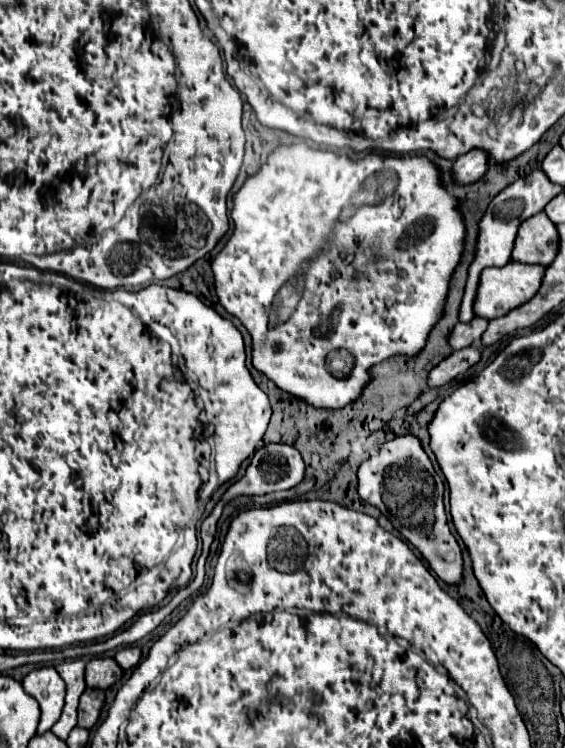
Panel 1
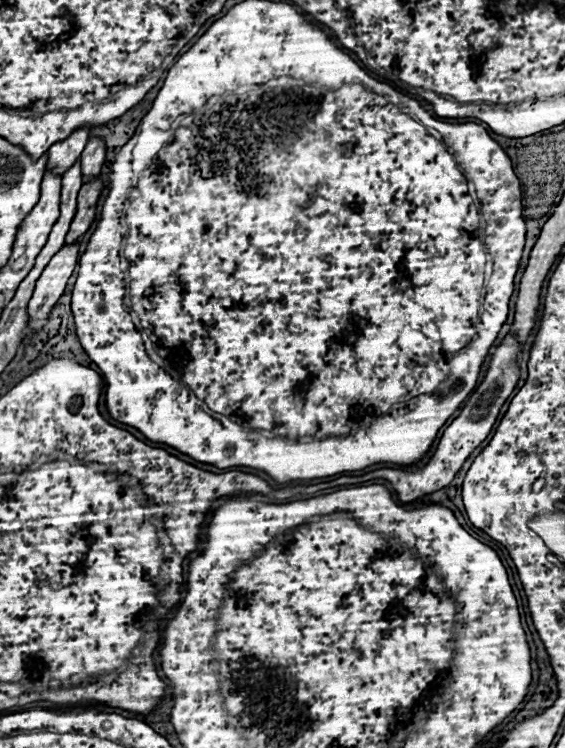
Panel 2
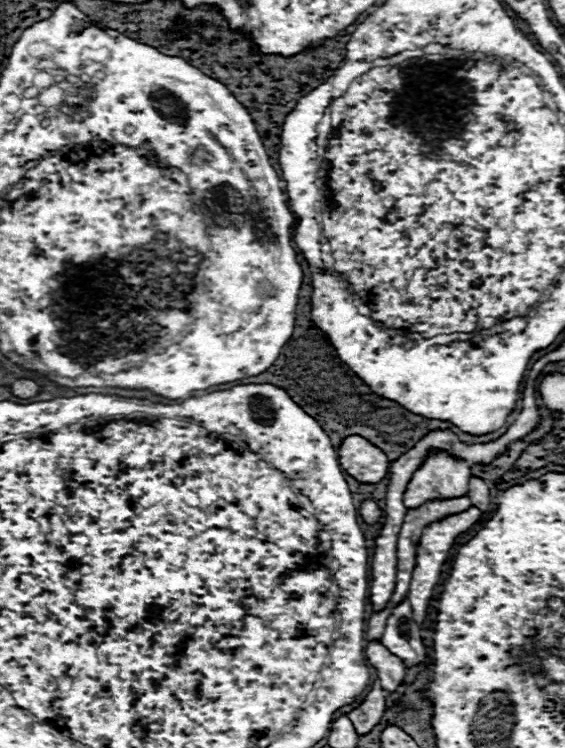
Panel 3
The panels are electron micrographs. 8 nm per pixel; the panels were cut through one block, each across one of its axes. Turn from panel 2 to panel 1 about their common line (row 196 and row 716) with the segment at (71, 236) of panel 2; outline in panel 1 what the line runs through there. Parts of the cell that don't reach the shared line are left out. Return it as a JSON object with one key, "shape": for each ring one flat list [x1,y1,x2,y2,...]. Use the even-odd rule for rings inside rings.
{"shape":[[84,690,80,696,80,706,78,706,78,726,80,728,92,728,98,722,100,708,104,704,104,692,102,690]]}

